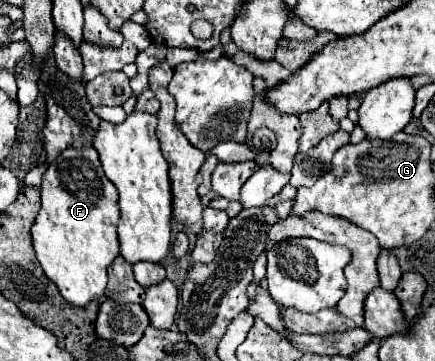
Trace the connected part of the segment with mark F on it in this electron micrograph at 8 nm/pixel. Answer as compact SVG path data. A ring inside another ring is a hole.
M67 148L43 174L41 210L31 228L37 262L73 306L103 300L107 268L119 256L117 188L105 176L95 148Z

